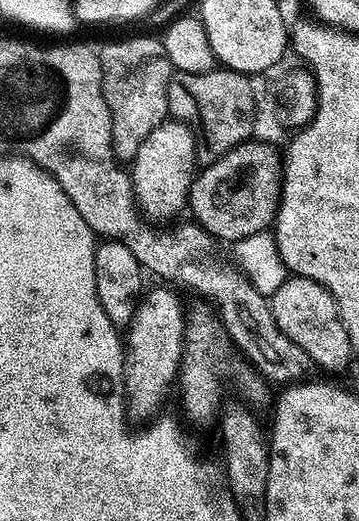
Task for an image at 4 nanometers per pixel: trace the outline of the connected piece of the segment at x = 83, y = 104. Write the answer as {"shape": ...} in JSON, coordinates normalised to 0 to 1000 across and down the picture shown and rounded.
{"shape":[[[209,77],[198,83],[209,96],[162,96],[153,84],[142,84],[142,127],[164,127],[164,134],[187,142],[187,165],[198,165],[198,188],[187,188],[187,211],[175,211],[175,226],[164,226],[164,234],[153,234],[153,242],[142,242],[142,250],[131,250],[131,257],[120,257],[109,273],[97,273],[89,307],[117,326],[136,328],[159,345],[159,353],[170,353],[181,376],[203,384],[203,399],[226,407],[226,422],[237,422],[237,430],[248,430],[253,443],[279,459],[348,468],[348,476],[359,476],[359,484],[382,491],[387,509],[412,528],[435,526],[457,543],[504,541],[549,557],[554,568],[604,597],[621,633],[655,658],[657,672],[710,704],[710,716],[724,726],[747,735],[780,733],[774,739],[788,745],[864,727],[875,720],[866,716],[880,716],[883,704],[830,660],[816,660],[816,653],[805,653],[794,637],[774,633],[772,614],[760,614],[747,566],[716,560],[716,553],[705,553],[705,545],[671,518],[652,514],[641,505],[621,507],[610,497],[596,495],[602,466],[563,434],[529,430],[532,434],[487,434],[479,441],[418,441],[387,426],[390,413],[370,401],[365,351],[351,340],[331,342],[331,326],[320,321],[326,311],[309,284],[309,217],[287,192],[276,106],[228,79]]]}

